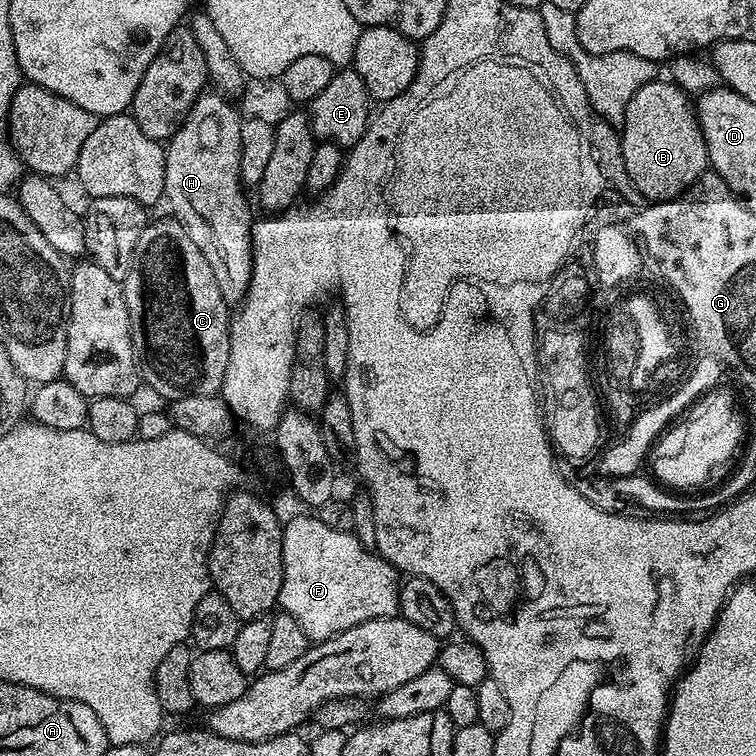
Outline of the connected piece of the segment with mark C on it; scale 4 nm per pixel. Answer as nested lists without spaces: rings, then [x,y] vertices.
[[[175,218],[167,219],[156,221],[153,219],[146,224],[137,240],[136,248],[132,252],[129,272],[123,281],[126,310],[130,314],[130,326],[132,327],[132,348],[136,351],[138,371],[145,385],[148,383],[160,396],[168,396],[167,399],[169,401],[177,400],[183,396],[215,396],[219,393],[224,381],[226,366],[230,358],[230,334],[228,333],[230,327],[230,304],[229,301],[222,298],[222,290],[218,290],[216,279],[214,278],[214,270],[210,270],[210,262],[206,262],[202,250],[198,250],[198,246],[194,246],[190,234],[186,234],[186,230],[179,220]]]

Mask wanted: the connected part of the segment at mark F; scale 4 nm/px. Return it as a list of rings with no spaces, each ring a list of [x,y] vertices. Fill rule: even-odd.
[[[315,515],[296,516],[283,530],[284,573],[278,604],[306,630],[309,641],[328,640],[362,622],[399,613],[401,581],[396,569],[373,549],[364,548],[355,534],[330,530]]]

